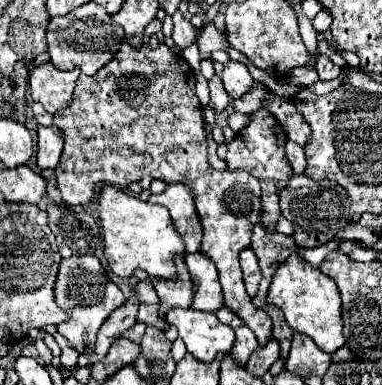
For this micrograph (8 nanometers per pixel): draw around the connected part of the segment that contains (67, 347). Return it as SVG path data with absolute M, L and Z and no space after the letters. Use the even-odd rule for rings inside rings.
M59 333L55 335L55 339L57 339L59 347L61 347L61 365L65 365L65 367L73 367L73 365L77 363L79 353L77 353L77 351L71 347L71 343L69 343L65 337L61 337Z

